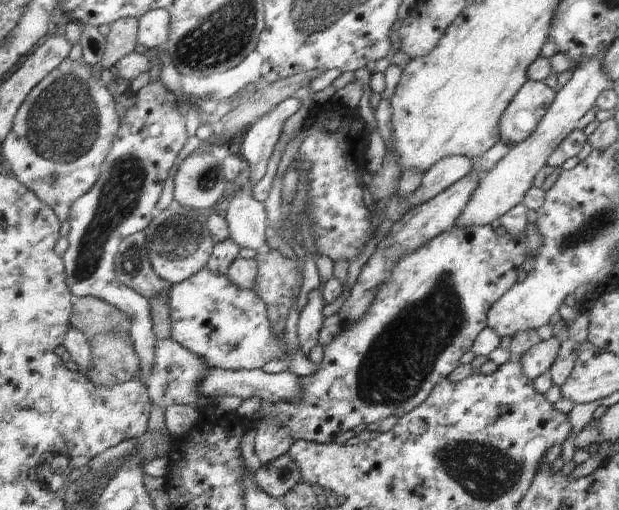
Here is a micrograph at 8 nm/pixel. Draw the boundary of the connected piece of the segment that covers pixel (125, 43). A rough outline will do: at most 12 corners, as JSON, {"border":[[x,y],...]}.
{"border":[[125,18],[113,23],[99,72],[115,67],[123,56],[136,51],[140,23]]}

